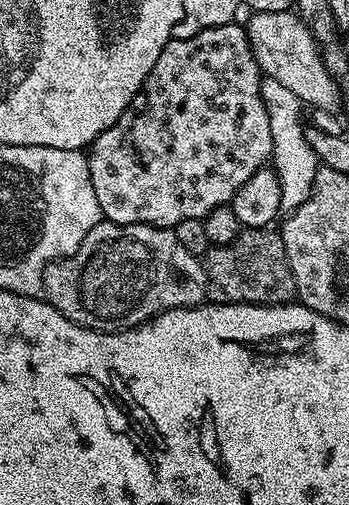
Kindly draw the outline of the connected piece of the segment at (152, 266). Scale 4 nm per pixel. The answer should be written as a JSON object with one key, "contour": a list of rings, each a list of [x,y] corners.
{"contour":[[[102,220],[90,228],[86,240],[70,257],[58,258],[44,269],[43,297],[74,324],[101,330],[103,334],[117,334],[119,330],[141,326],[163,310],[201,305],[208,298],[208,281],[203,261],[178,244],[175,229],[142,224],[123,226]]]}

